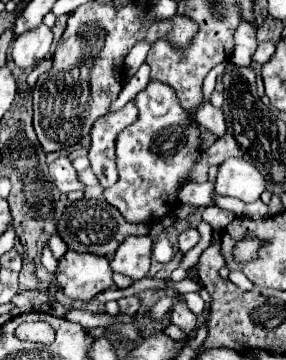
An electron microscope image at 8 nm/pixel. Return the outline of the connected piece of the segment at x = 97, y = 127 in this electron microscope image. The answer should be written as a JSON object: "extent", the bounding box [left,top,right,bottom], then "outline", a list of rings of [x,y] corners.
{"extent":[88,100,138,188],"outline":[[[130,100],[122,110],[102,116],[92,126],[92,132],[90,132],[92,146],[88,152],[88,160],[90,160],[92,172],[98,176],[104,188],[116,184],[118,180],[116,162],[114,162],[114,140],[128,124],[134,124],[136,114],[138,114],[136,104],[134,100]]]}

